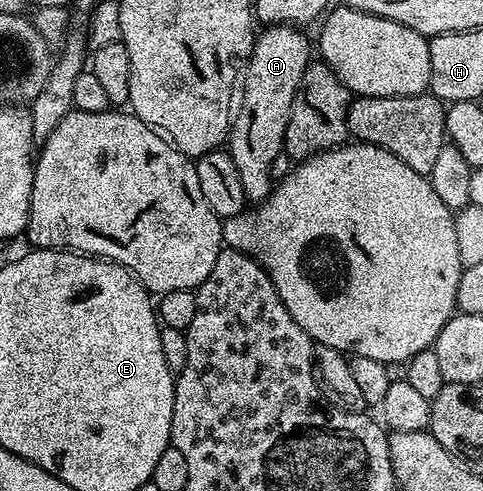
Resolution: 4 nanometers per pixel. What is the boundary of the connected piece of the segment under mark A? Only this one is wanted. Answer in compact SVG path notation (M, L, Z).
M265 26L262 31L262 34L260 31L256 35L253 50L243 70L239 105L232 115L227 139L229 155L231 160L235 160L235 168L239 168L239 176L243 180L243 192L253 204L260 204L275 185L275 178L269 173L272 172L277 157L282 157L291 104L303 80L303 72L311 61L310 39L308 42L298 27Z

